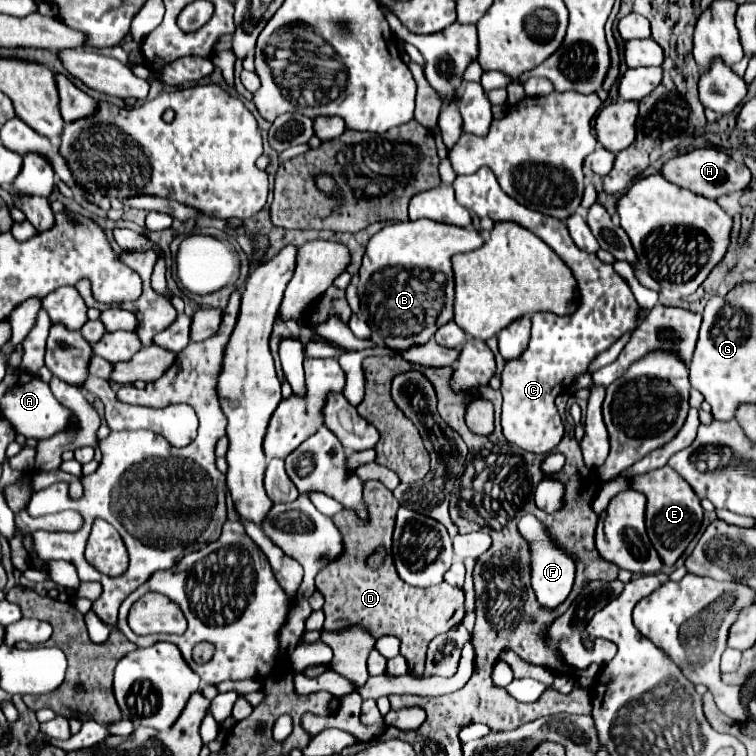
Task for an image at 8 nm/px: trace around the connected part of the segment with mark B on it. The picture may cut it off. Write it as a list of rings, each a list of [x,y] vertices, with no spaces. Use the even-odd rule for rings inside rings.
[[[430,219],[392,223],[378,231],[364,253],[358,295],[360,295],[360,319],[368,323],[372,335],[378,337],[386,347],[408,349],[414,343],[426,343],[434,333],[452,321],[454,317],[454,273],[452,273],[452,255],[462,251],[472,251],[482,247],[484,239],[474,227],[454,227],[448,223],[438,223]]]

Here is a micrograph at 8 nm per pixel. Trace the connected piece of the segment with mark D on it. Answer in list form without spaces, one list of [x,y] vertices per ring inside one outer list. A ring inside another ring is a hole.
[[[364,483],[364,505],[366,505],[366,511],[368,511],[368,519],[360,519],[356,511],[348,511],[348,509],[344,509],[338,515],[334,515],[334,523],[338,525],[338,529],[342,531],[342,537],[344,537],[344,553],[342,553],[342,557],[330,561],[316,577],[316,587],[318,587],[318,591],[322,591],[322,595],[326,599],[326,603],[324,603],[324,615],[326,615],[324,629],[326,631],[336,631],[336,629],[344,629],[344,627],[348,627],[352,623],[362,623],[376,639],[382,637],[382,635],[396,635],[402,641],[402,655],[408,661],[410,673],[420,677],[424,673],[424,659],[426,659],[428,643],[436,635],[450,631],[456,623],[462,621],[462,615],[464,615],[462,613],[464,593],[456,585],[448,585],[448,581],[446,581],[448,571],[444,576],[444,581],[447,583],[440,583],[440,585],[434,585],[434,587],[418,589],[418,587],[410,587],[408,583],[402,583],[402,579],[396,573],[394,559],[390,555],[392,531],[394,531],[398,501],[394,501],[392,491],[388,491],[382,483]],[[378,545],[388,547],[386,563],[378,571],[370,571],[370,569],[366,569],[364,563],[366,563],[366,557],[370,553],[374,553],[374,549]]]

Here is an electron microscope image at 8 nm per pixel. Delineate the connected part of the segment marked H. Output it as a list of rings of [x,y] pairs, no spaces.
[[[696,149],[696,151],[690,151],[690,153],[670,159],[662,167],[662,175],[668,181],[672,181],[680,187],[686,187],[698,195],[710,197],[710,199],[718,199],[720,195],[746,189],[750,183],[750,177],[752,177],[752,175],[748,175],[748,171],[750,169],[744,163],[734,161],[730,155],[726,155],[724,151],[718,151],[718,149]]]

